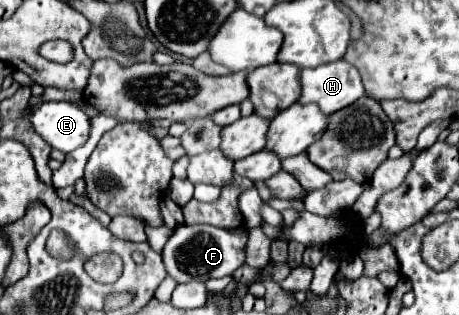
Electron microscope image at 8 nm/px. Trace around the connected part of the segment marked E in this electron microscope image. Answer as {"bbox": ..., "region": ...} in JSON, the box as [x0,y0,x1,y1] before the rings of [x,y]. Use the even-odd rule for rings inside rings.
{"bbox":[31,101,91,153],"region":[[[47,101],[31,115],[37,133],[63,153],[83,147],[89,139],[91,119],[83,107],[69,101]]]}

